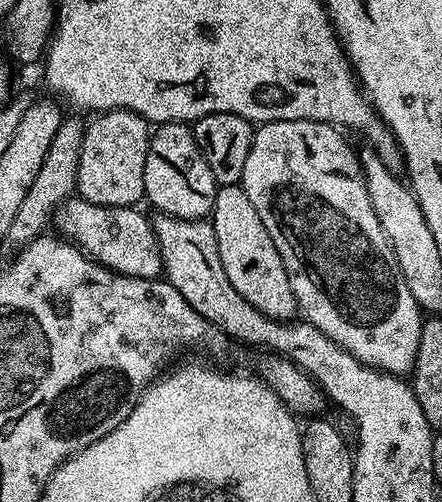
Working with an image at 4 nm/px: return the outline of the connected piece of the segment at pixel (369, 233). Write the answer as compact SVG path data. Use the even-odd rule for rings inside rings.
M267 121L258 124L253 130L251 151L247 151L247 163L243 163L243 175L240 179L241 190L251 199L255 211L259 211L259 219L263 219L263 227L267 227L267 235L271 235L271 243L279 251L283 259L283 267L287 267L287 275L291 279L291 291L295 291L295 299L300 316L311 322L323 335L330 337L339 347L343 347L355 359L359 359L372 369L382 369L385 373L409 375L413 372L415 351L419 351L419 331L423 320L423 311L417 306L415 295L411 295L403 275L399 271L399 263L395 259L395 251L379 223L379 215L375 215L375 207L371 207L371 195L367 195L365 174L361 171L361 158L358 150L352 149L345 142L345 137L336 125L328 125L325 121Z

